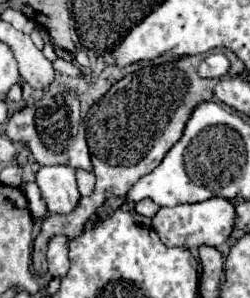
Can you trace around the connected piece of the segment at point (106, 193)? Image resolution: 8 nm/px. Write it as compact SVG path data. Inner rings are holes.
M206 53L178 57L178 59L142 67L122 77L118 83L114 83L106 91L106 95L90 107L84 119L84 127L86 127L86 139L88 139L92 163L94 163L96 189L90 197L82 197L72 213L48 215L42 221L32 251L32 269L36 275L44 277L48 273L46 249L48 249L48 241L54 235L64 235L68 237L68 241L82 235L88 219L104 205L106 199L124 197L140 177L152 173L160 165L160 161L170 151L170 147L182 137L182 131L192 111L202 101L214 101L212 91L218 81L202 79L198 75L198 65L202 63L202 59L206 59Z

